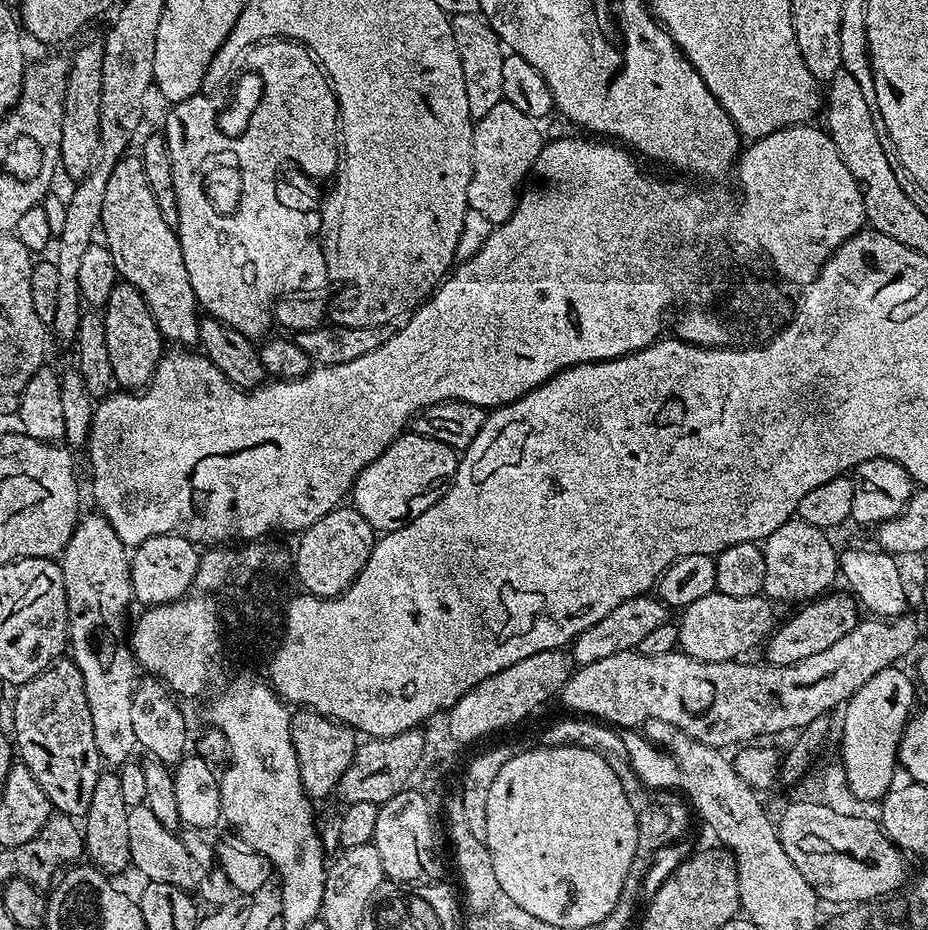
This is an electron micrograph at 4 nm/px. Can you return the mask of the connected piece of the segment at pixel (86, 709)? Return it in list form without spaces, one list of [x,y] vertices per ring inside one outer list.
[[[61,658],[42,674],[30,678],[30,682],[19,685],[15,692],[11,731],[19,759],[38,778],[38,786],[46,790],[57,813],[73,818],[87,816],[102,761],[94,740],[94,722],[90,722],[90,702],[86,702],[82,670],[71,658]]]

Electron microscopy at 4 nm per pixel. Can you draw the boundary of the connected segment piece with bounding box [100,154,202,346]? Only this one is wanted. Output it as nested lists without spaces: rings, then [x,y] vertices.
[[[125,154],[114,166],[110,180],[106,182],[106,198],[103,199],[100,227],[103,243],[107,244],[110,254],[114,254],[116,275],[125,284],[132,284],[140,291],[146,306],[150,306],[150,314],[158,326],[161,337],[176,346],[196,346],[200,342],[201,309],[196,303],[194,286],[190,286],[190,278],[186,274],[186,262],[182,262],[182,246],[173,225],[166,222],[158,202],[154,198],[154,190],[150,190],[150,182],[146,182],[146,170],[142,166],[139,155]]]

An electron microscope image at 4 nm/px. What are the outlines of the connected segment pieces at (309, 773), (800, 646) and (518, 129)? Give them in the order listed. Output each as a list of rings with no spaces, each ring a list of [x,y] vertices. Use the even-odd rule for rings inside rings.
[[[300,708],[292,712],[292,741],[306,794],[316,802],[320,802],[323,796],[331,797],[342,774],[346,774],[346,766],[350,766],[354,758],[358,747],[357,733],[339,720],[331,720],[311,708]]]
[[[825,594],[811,602],[805,603],[784,625],[777,627],[767,637],[768,644],[767,663],[770,664],[793,664],[802,662],[802,658],[811,658],[819,654],[821,650],[827,650],[834,646],[845,634],[850,634],[854,626],[860,623],[862,616],[858,611],[858,604],[851,595],[832,596]],[[857,612],[857,613],[856,613]],[[780,628],[780,629],[779,629]]]
[[[503,102],[494,106],[486,118],[475,121],[472,130],[472,181],[468,187],[468,206],[488,218],[493,226],[505,224],[512,217],[522,195],[521,189],[535,169],[542,147],[540,132],[536,128],[539,128],[537,121],[526,118],[522,110]]]

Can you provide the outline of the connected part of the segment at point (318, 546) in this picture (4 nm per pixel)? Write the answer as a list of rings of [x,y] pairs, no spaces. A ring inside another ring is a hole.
[[[351,506],[335,508],[330,514],[318,518],[314,526],[299,533],[300,545],[294,552],[294,568],[296,564],[296,576],[305,593],[309,596],[340,596],[348,587],[356,581],[362,566],[372,553],[372,547],[376,545],[377,533],[358,514],[358,510]]]

